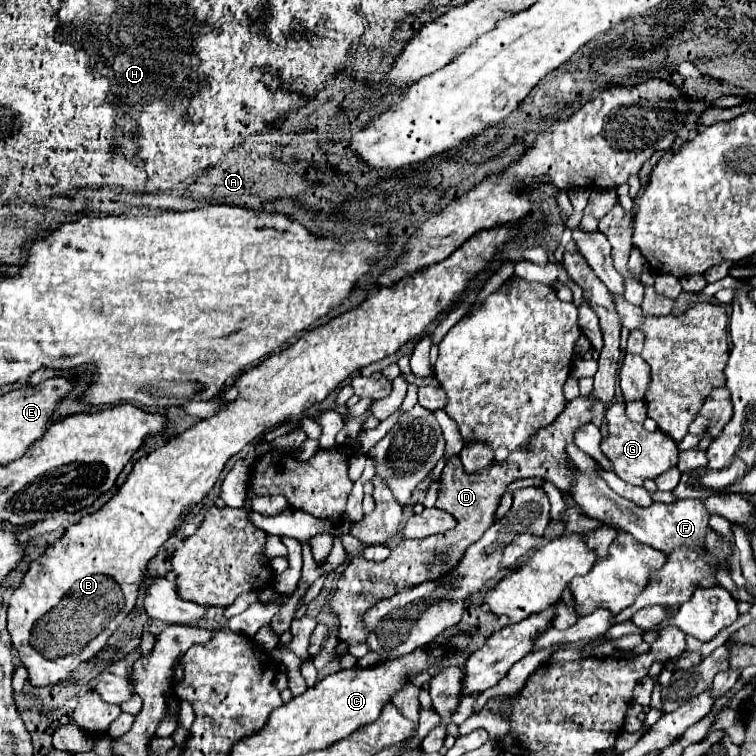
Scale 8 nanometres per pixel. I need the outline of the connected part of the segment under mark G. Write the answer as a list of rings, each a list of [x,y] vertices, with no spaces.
[[[613,403],[607,409],[605,417],[609,423],[609,439],[601,441],[601,449],[611,459],[615,473],[623,481],[627,481],[631,485],[643,485],[645,479],[655,479],[657,475],[661,475],[677,465],[679,451],[677,451],[675,441],[661,431],[649,433],[641,423],[629,421],[625,415],[625,403]]]

